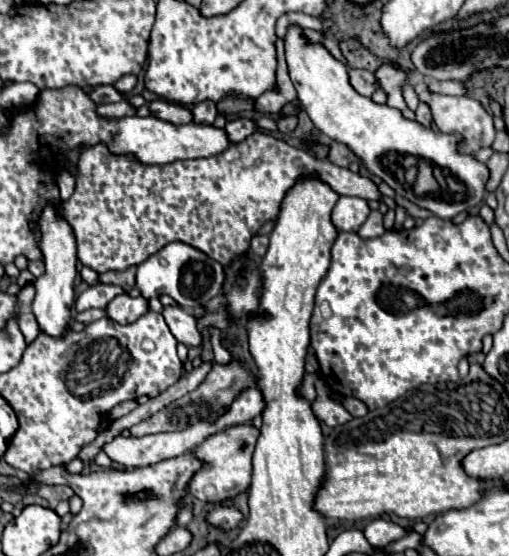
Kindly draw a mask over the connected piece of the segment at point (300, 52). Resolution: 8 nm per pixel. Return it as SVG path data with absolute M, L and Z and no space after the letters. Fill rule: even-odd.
M289 25L285 35L285 57L289 67L289 77L297 89L297 99L307 111L319 133L331 137L333 141L345 143L369 169L369 173L381 177L399 195L417 203L423 209L433 211L441 219L453 219L461 211L469 211L485 197L485 181L489 171L483 163L475 161L473 155L459 155L455 145L459 135L435 133L433 129L419 127L417 121L407 121L401 111L387 105L377 105L371 99L359 95L349 85L347 67L335 59L323 43L311 43L305 37L303 27ZM423 159L433 167L433 177L437 183L437 193L417 195L415 187L405 181L405 169L411 161Z

